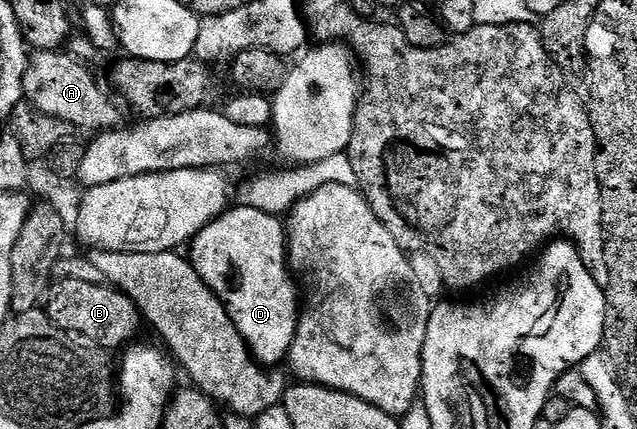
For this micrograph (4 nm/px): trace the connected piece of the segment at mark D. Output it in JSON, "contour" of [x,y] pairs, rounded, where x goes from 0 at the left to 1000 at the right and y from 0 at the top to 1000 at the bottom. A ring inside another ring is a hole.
{"contour":[[[363,483],[305,548],[295,604],[355,711],[400,839],[413,853],[441,851],[436,846],[454,832],[465,788],[471,725],[471,681],[452,613],[444,515],[400,485]]]}

